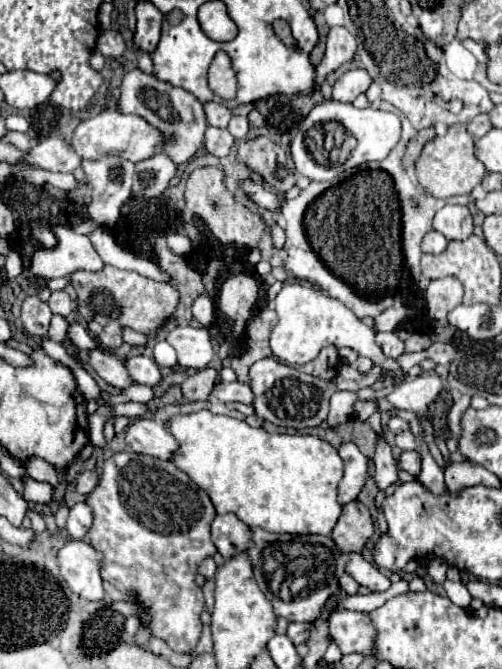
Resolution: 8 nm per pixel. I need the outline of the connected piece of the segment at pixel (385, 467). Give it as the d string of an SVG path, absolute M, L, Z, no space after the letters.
M385 439L377 441L377 453L375 453L373 461L375 461L375 483L381 491L385 491L389 485L397 483L399 467L397 467L397 461L391 453L391 447Z

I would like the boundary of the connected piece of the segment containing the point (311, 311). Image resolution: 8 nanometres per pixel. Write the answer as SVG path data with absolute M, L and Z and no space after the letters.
M283 283L283 289L275 297L275 311L279 315L279 323L275 325L271 333L271 349L273 355L289 365L303 365L313 361L319 351L327 345L351 347L359 355L369 357L377 367L385 367L389 375L393 375L393 381L403 381L405 375L397 375L397 361L391 357L385 357L381 347L375 343L375 331L367 327L359 317L355 317L339 299L329 297L325 291L317 287L307 287L301 283Z

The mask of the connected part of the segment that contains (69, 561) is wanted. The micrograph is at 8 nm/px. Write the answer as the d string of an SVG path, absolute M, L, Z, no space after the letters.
M67 541L59 553L59 571L73 593L87 601L99 601L103 597L101 579L101 553L97 553L87 541Z

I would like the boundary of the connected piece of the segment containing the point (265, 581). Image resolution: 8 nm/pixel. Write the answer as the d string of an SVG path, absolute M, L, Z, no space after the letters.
M253 529L255 547L249 549L255 579L271 601L277 617L289 621L313 623L321 617L327 599L339 589L345 561L329 535L281 535L265 529Z

